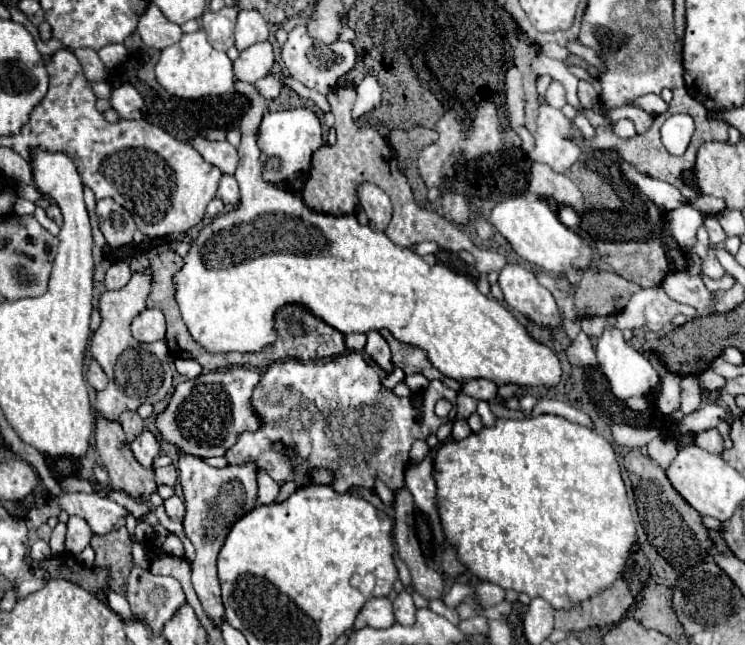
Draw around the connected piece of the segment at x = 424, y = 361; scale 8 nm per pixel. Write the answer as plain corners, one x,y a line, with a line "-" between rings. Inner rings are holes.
382,329
380,333
382,333
382,337
390,343
390,349
392,349
392,355
394,355
394,363
396,363
398,367
402,367
408,375
424,373
424,377
430,379
430,381
432,381
432,379
440,379
446,387
450,387
450,389
454,389
454,391
460,391
460,389
462,389
462,385
460,385
458,381
448,379
448,377
444,377
438,369
434,369
422,349
396,341
388,329
-
398,361
404,361
404,363
398,363

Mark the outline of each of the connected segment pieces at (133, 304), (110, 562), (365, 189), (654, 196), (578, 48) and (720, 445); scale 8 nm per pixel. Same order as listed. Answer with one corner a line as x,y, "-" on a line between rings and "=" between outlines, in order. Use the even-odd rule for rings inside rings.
136,271
132,273
132,279
126,287
116,291
106,291
100,297
100,315
102,323
92,339
92,357
100,363
108,377
106,389
96,393
94,401
94,413
98,417
116,421
120,413
134,411
142,403
156,403
166,399
168,391
172,389
172,369
168,363
168,347
166,341
156,343
138,343
130,335
130,323
134,317
138,317
146,309
146,297
150,293
152,275
148,271
-
138,395
138,397
132,397
=
118,527
104,537
94,535
90,545
96,551
96,565
110,571
110,589
116,593
124,593
124,581
132,567
132,539
126,527
=
360,183
356,187
356,193
360,199
360,207
370,221
368,225
374,231
384,231
392,219
392,203
388,195
374,183
=
622,163
622,171
660,209
672,211
672,209
678,209
680,205
684,205
684,199
674,185
658,181
658,179
650,179
646,175
638,175
638,171
634,171
634,167
630,167
630,163
=
568,43
568,49
570,49
572,53
576,53
576,55
587,63
594,65
600,73
605,71
606,68
604,64
594,50
584,47
584,45
580,45
580,43
=
710,429
710,431
704,431
702,435
696,435
696,445
706,449
708,453
714,453
714,455
722,455
722,451
724,451
724,441
716,429

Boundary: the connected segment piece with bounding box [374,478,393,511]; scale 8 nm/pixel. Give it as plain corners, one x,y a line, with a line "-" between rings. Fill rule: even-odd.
376,479
374,484
374,491
380,497
382,502
392,511
393,492
388,489
386,484
381,479

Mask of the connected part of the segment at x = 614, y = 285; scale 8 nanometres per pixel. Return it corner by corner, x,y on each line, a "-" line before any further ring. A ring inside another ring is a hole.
598,271
594,275
584,275
580,285
574,289
572,299
576,305
576,315
584,317
608,317
622,307
626,307
632,297
634,287
628,287
628,281
620,275

